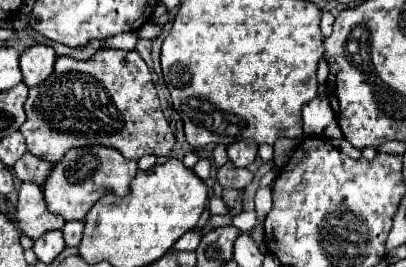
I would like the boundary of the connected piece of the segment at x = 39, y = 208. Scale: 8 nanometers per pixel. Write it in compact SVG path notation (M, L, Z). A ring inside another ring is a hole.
M21 183L19 185L19 201L17 201L17 225L23 235L31 239L39 239L43 233L61 229L65 225L65 219L61 215L51 213L45 207L41 187L33 183Z

